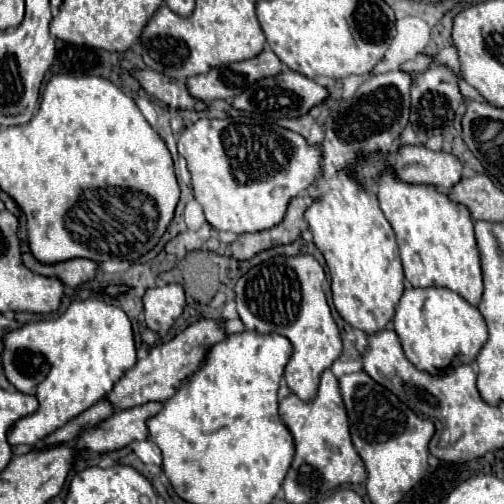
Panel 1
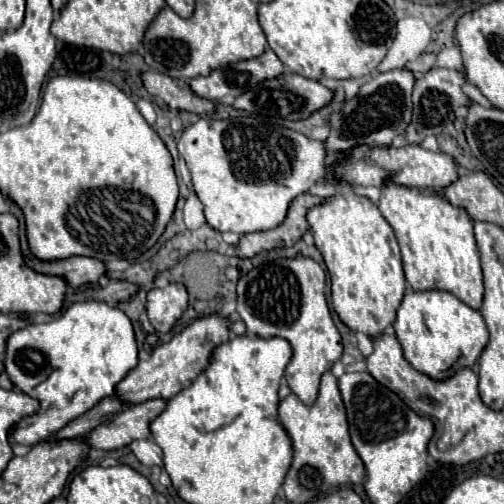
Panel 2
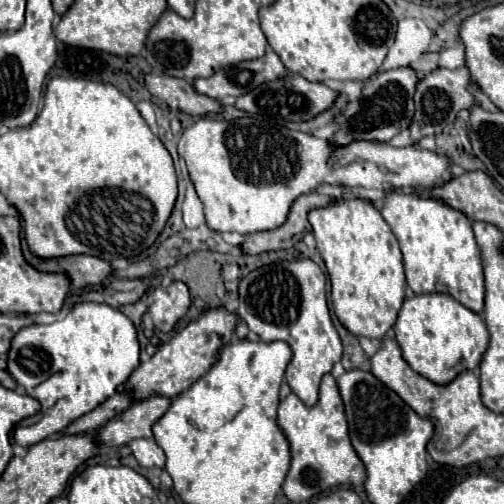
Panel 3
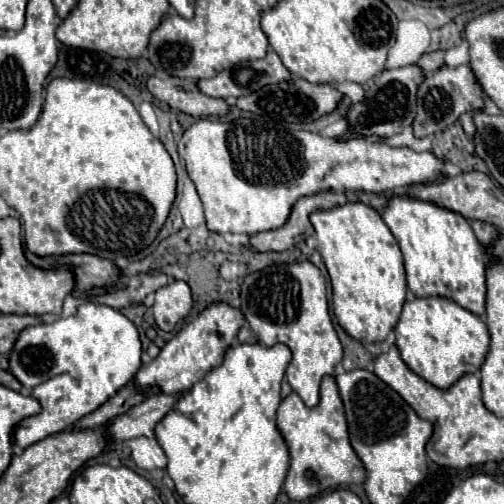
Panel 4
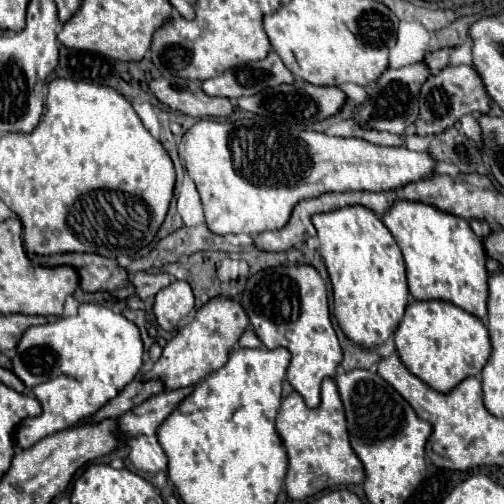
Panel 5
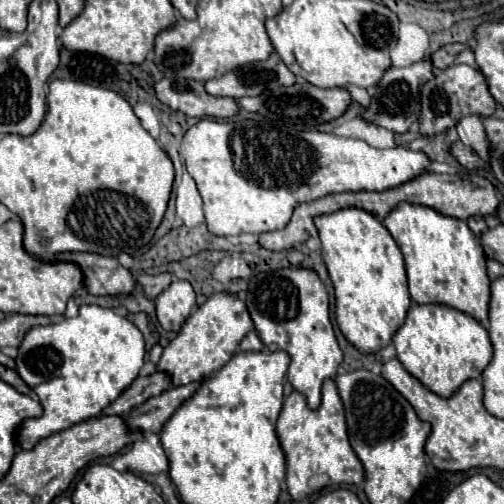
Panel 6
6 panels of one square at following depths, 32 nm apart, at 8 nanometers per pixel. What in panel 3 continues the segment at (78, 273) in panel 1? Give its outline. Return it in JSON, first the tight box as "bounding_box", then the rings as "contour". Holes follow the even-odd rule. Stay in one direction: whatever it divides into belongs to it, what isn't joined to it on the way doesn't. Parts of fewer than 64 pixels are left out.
{"bounding_box":[28,256,112,290],"contour":[[[64,256],[64,258],[52,258],[52,260],[42,260],[42,258],[28,258],[28,262],[42,272],[66,272],[72,278],[72,286],[76,290],[82,290],[86,286],[96,286],[108,280],[112,276],[112,266],[96,256]]]}

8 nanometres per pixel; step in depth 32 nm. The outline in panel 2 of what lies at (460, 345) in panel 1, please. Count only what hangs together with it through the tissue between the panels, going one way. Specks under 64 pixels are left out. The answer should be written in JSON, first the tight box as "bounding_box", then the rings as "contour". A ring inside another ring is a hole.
{"bounding_box":[394,290,488,380],"contour":[[[408,290],[398,308],[394,332],[402,344],[404,358],[414,370],[432,380],[446,380],[460,368],[472,368],[488,344],[488,328],[482,314],[460,302],[454,294],[442,290]]]}

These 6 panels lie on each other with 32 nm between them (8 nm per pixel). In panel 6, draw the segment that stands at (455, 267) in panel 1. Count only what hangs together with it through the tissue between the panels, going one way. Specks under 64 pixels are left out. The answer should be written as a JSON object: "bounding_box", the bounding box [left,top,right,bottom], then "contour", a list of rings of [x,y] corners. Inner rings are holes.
{"bounding_box":[382,202,490,328],"contour":[[[400,202],[382,224],[402,250],[410,296],[416,304],[444,304],[476,318],[488,328],[490,278],[486,274],[486,256],[464,220],[442,216],[426,206]]]}

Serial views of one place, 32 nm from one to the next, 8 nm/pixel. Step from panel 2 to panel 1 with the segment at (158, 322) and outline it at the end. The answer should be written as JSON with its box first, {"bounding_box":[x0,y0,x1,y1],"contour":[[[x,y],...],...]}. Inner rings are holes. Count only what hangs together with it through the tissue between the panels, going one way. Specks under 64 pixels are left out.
{"bounding_box":[144,284,186,332],"contour":[[[166,284],[150,288],[144,294],[144,314],[148,328],[154,332],[168,332],[174,320],[186,306],[186,294],[180,284]]]}

